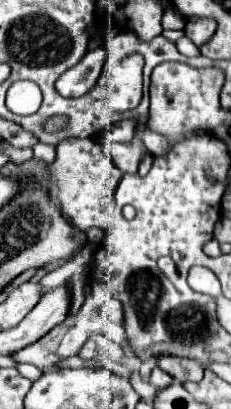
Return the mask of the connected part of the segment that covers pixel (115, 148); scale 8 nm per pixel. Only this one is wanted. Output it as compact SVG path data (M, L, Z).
M134 137L130 143L108 141L108 143L104 143L104 151L114 159L116 167L122 173L136 173L138 161L146 153L146 147L144 147L144 143L140 139Z

